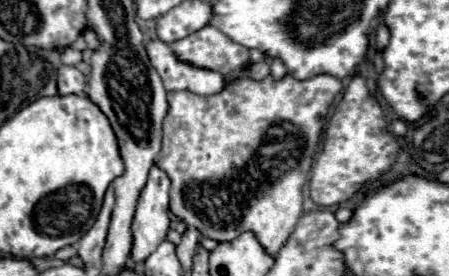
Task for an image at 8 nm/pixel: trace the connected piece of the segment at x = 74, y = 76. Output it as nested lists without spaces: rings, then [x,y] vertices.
[[[61,66],[59,68],[59,78],[57,78],[59,94],[77,94],[85,96],[85,74],[77,70],[75,66]]]

